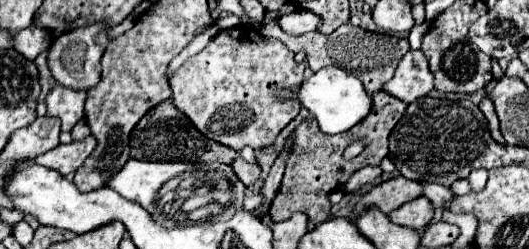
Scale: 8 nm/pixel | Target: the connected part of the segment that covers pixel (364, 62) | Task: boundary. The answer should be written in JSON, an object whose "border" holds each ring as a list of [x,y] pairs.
{"border":[[[273,19],[273,21],[263,25],[263,35],[265,37],[277,37],[279,41],[283,41],[295,53],[305,49],[307,65],[309,65],[311,71],[319,71],[321,67],[327,67],[327,65],[337,65],[337,67],[353,73],[355,77],[361,79],[361,83],[365,85],[369,95],[373,95],[375,91],[381,91],[381,87],[389,79],[393,79],[393,73],[395,73],[401,57],[409,51],[409,41],[407,39],[397,39],[397,37],[371,33],[371,31],[365,31],[365,29],[353,27],[353,25],[341,25],[335,31],[335,39],[331,39],[329,35],[321,35],[319,31],[303,33],[299,37],[293,37],[293,35],[287,35],[279,27],[277,19]]]}

